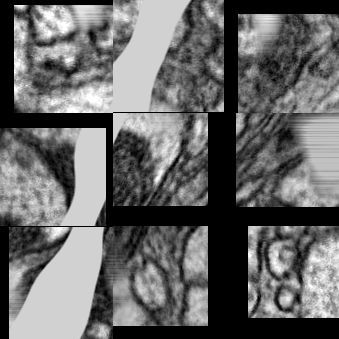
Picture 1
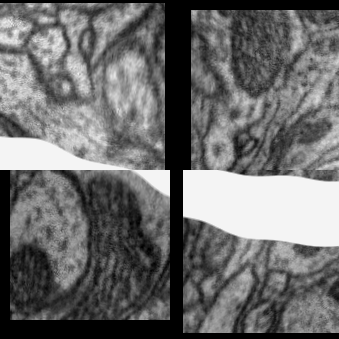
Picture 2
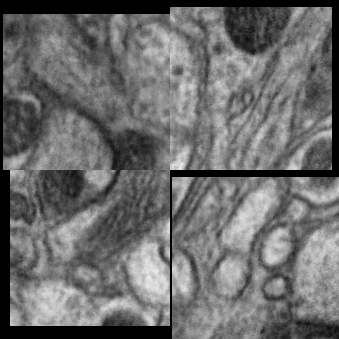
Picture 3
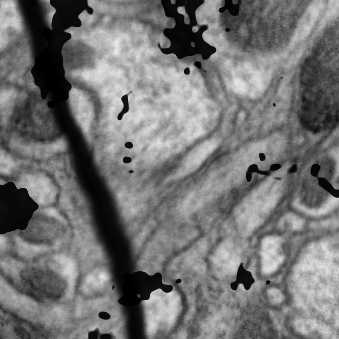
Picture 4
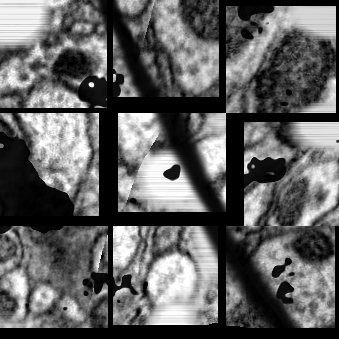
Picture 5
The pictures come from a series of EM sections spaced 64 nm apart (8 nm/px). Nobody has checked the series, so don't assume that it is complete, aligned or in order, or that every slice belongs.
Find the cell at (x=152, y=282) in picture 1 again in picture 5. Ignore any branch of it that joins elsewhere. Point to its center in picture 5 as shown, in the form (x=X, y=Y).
(x=173, y=278)

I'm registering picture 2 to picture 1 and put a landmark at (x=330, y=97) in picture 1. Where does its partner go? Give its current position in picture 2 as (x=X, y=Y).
(x=312, y=94)

